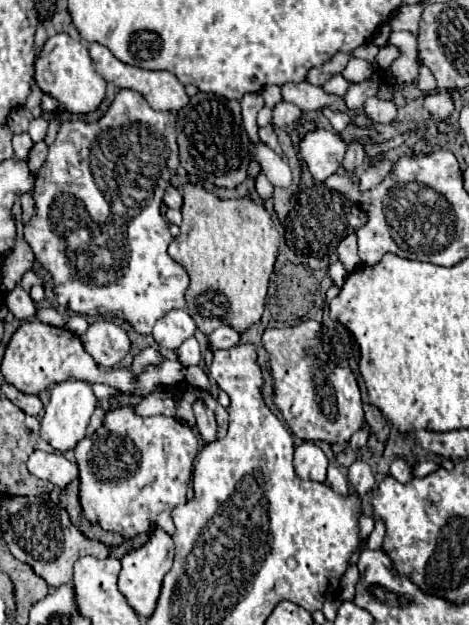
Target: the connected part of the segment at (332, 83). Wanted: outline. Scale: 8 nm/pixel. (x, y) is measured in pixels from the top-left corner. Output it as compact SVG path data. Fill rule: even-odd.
M337 74L337 78L331 78L331 80L323 86L323 90L325 90L325 92L331 92L331 94L343 97L347 94L349 86L351 86L351 82L349 82L349 80L345 80L341 74Z

